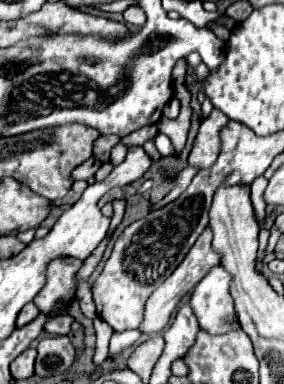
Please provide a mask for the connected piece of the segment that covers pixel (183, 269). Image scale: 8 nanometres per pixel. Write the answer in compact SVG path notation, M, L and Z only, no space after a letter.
M206 227L206 229L202 231L202 235L196 239L196 243L192 245L192 249L188 251L188 255L184 257L184 263L180 263L180 265L176 267L176 271L150 295L150 299L148 299L148 303L146 303L144 323L140 325L140 331L142 331L142 333L156 333L156 331L162 331L162 329L168 325L170 315L172 315L172 311L176 309L176 305L180 303L180 299L196 287L196 283L208 273L210 267L214 267L214 265L220 263L220 257L214 253L214 249L212 249L210 243L212 243L212 229Z

